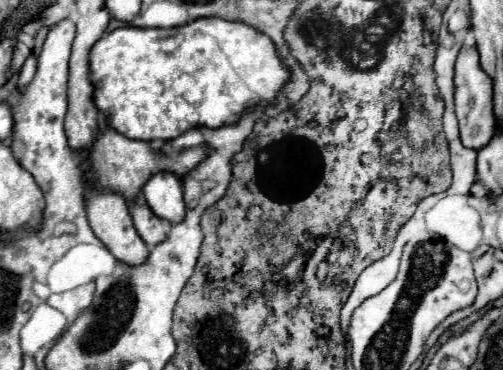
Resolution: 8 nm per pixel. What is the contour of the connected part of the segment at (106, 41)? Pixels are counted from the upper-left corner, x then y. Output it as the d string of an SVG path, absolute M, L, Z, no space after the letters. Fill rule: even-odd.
M199 18L191 24L185 26L177 26L177 28L135 28L135 26L123 26L113 30L111 34L103 36L91 50L89 56L89 66L91 66L91 80L95 86L95 106L107 116L109 124L121 132L127 138L133 140L173 140L179 134L187 132L189 128L195 126L207 126L207 128L221 128L227 124L235 124L241 114L249 108L255 106L267 106L267 104L275 104L275 100L281 96L283 86L289 82L291 72L287 68L287 64L283 62L283 58L279 56L279 52L275 52L275 44L269 36L263 36L263 32L243 24L243 22L229 22L223 18Z

